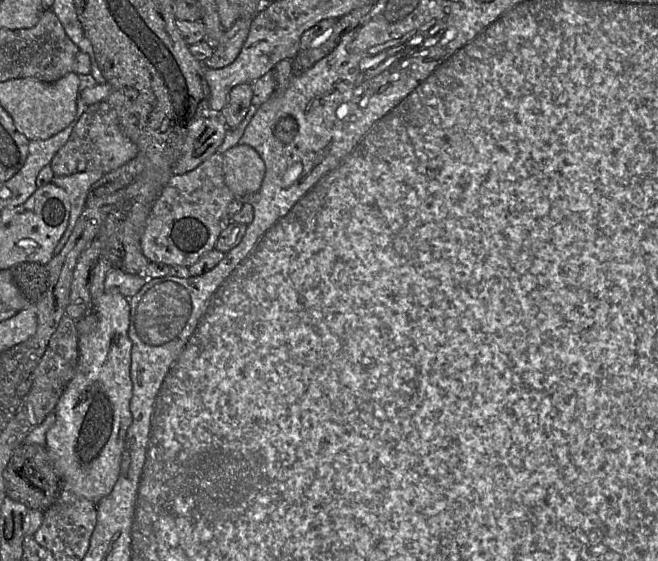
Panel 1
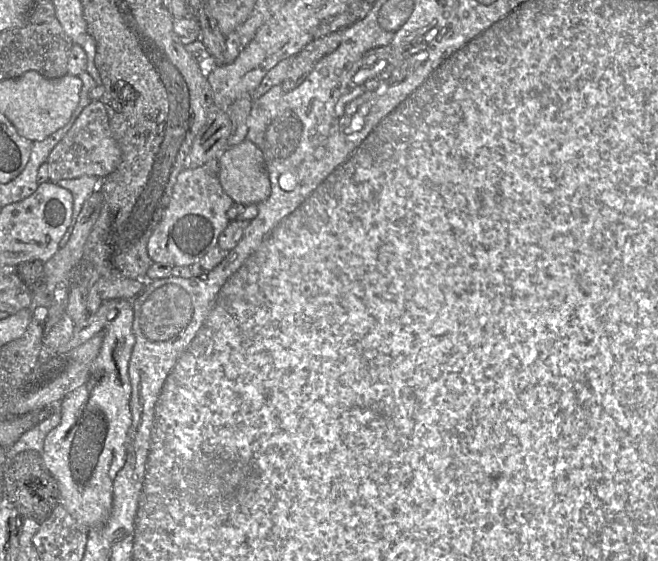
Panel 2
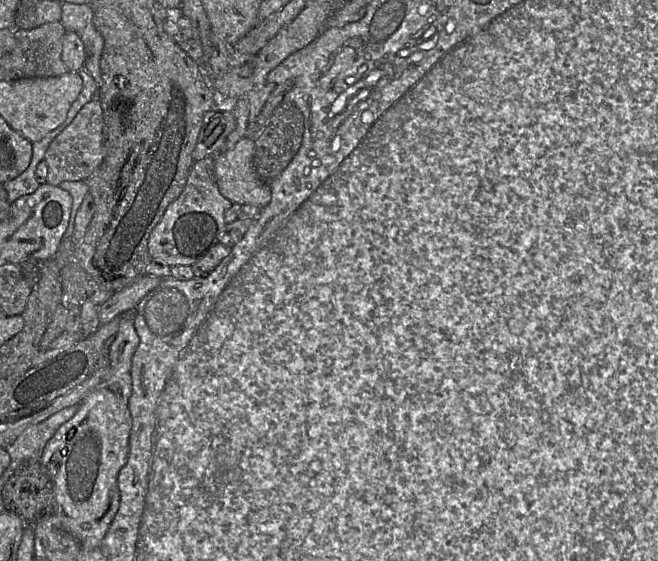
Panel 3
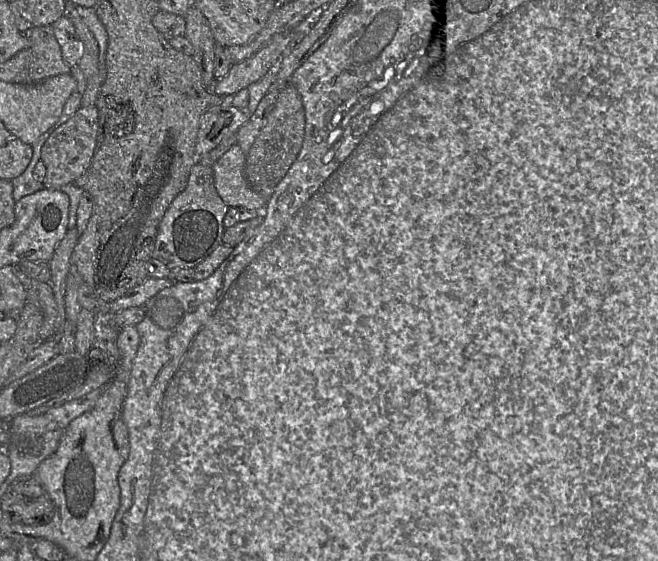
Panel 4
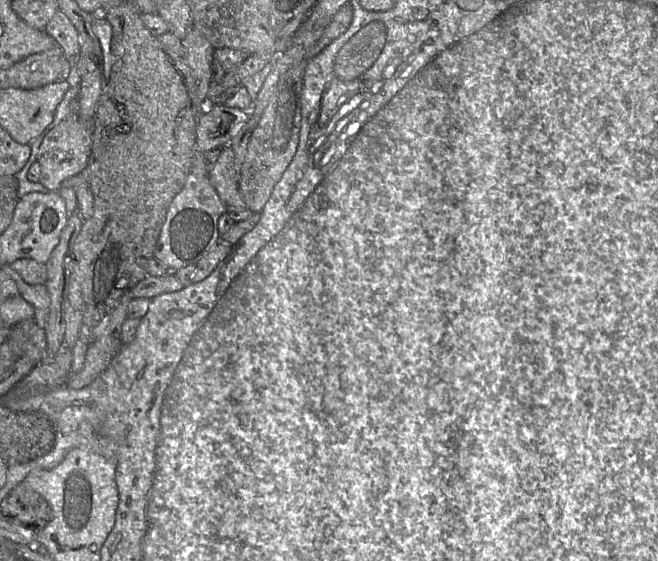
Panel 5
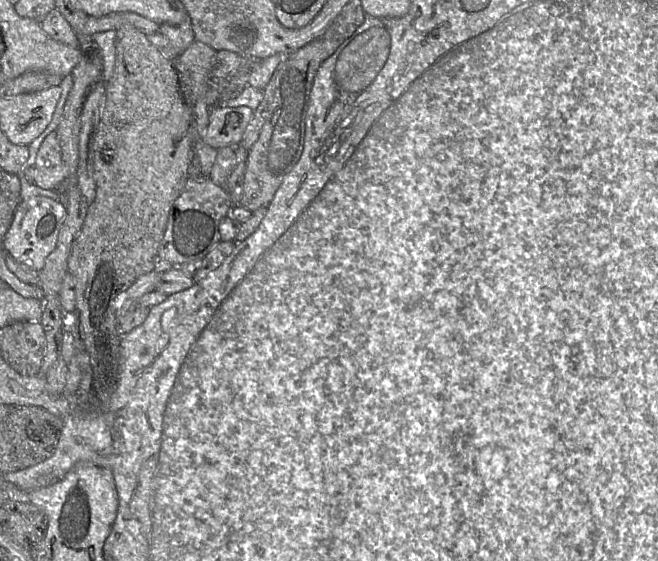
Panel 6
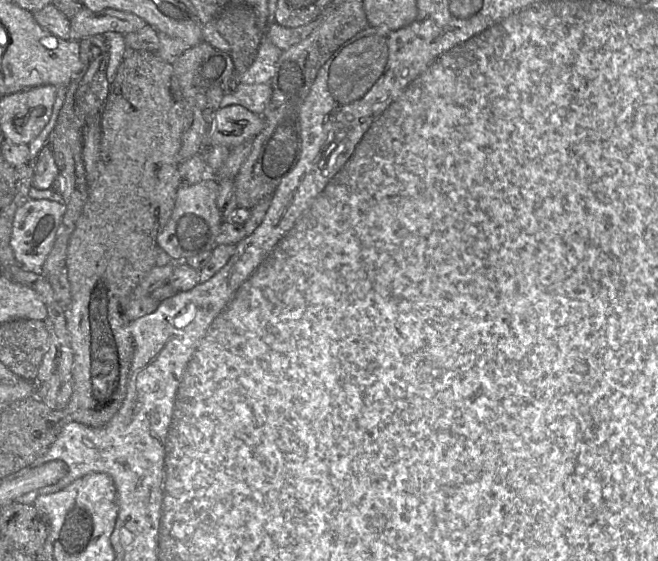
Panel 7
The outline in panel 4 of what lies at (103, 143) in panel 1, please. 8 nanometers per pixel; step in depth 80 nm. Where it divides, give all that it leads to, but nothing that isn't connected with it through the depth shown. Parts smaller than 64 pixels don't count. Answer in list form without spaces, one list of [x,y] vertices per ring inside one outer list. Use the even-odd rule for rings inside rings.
[[[96,106],[80,107],[68,121],[58,127],[41,148],[41,161],[46,168],[42,182],[44,188],[59,190],[61,186],[71,184],[89,168],[98,132],[98,109]]]

